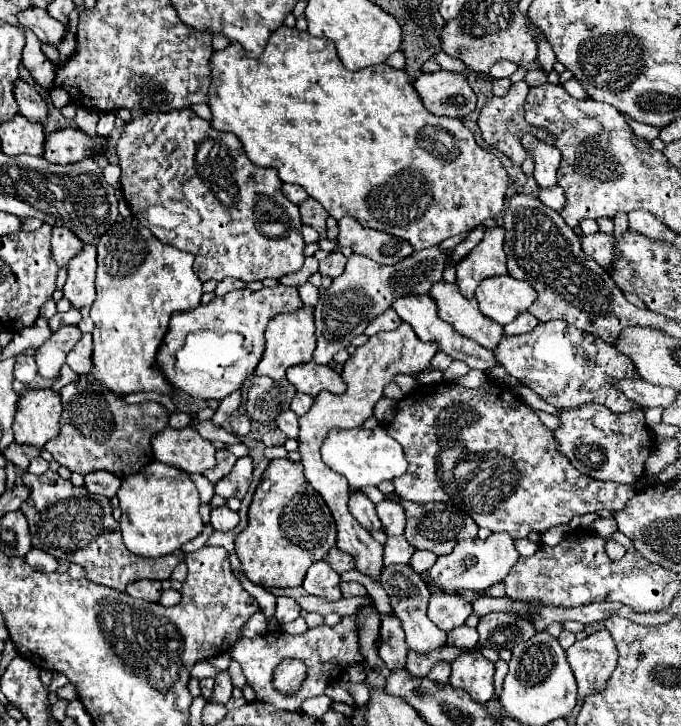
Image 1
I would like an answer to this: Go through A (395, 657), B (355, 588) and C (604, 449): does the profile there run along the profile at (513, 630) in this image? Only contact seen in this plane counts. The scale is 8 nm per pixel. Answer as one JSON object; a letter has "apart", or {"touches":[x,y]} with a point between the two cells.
{"A":"apart","B":"apart","C":"apart"}

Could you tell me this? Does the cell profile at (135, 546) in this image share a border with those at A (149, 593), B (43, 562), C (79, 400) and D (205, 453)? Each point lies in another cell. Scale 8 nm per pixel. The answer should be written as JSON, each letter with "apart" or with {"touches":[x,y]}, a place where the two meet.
{"A":"apart","B":"apart","C":{"touches":[138,471]},"D":{"touches":[171,465]}}

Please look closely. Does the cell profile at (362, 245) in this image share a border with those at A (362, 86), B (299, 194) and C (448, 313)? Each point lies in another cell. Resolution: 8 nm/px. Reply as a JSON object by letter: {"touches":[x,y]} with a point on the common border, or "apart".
{"A":{"touches":[378,229]},"B":"apart","C":"apart"}

